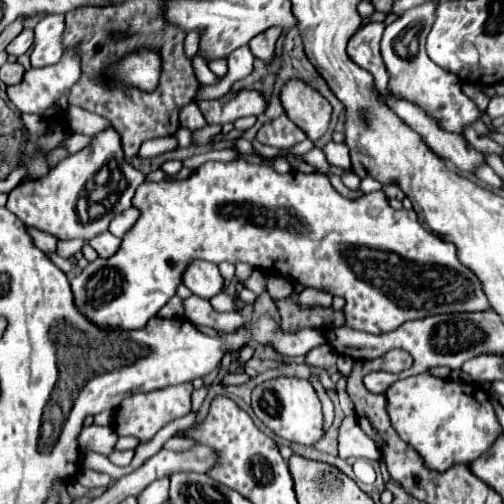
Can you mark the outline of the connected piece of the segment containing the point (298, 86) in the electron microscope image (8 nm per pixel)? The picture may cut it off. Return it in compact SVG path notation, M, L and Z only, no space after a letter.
M288 80L280 90L280 102L286 116L304 130L310 140L318 140L328 130L332 106L306 82Z

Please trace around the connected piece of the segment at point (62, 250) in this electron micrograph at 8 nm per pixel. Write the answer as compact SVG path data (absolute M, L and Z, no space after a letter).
M72 239L59 241L57 243L56 254L64 256L64 258L72 258L76 252L81 251L85 242L81 239Z

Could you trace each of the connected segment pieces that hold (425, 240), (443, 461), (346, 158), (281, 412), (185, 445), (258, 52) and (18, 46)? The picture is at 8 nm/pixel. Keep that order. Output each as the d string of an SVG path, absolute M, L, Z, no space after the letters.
M242 158L234 160L234 162L206 162L202 164L198 170L194 170L190 174L190 178L182 180L182 182L144 182L136 196L134 196L134 206L140 208L140 218L136 222L136 226L132 226L118 252L114 256L110 256L108 260L94 260L92 264L88 264L80 274L76 274L74 278L70 278L70 288L74 294L74 304L78 308L78 312L82 312L92 324L96 324L98 328L112 328L112 330L140 330L142 326L146 326L146 322L158 314L158 310L176 294L176 286L182 282L182 268L186 268L186 264L194 258L202 258L214 264L220 262L246 262L252 268L262 268L262 270L272 270L278 272L282 276L286 276L292 282L302 282L306 288L316 286L316 288L324 288L328 292L332 292L334 296L342 296L346 300L344 312L346 312L346 326L350 328L358 328L362 332L370 332L370 334L386 334L396 330L400 324L404 324L406 320L416 320L422 316L432 316L432 314L448 314L448 312L486 312L492 310L488 304L488 298L482 290L480 280L476 278L476 274L466 268L458 256L456 256L456 246L452 242L442 240L440 236L436 236L434 232L428 232L420 222L414 210L394 210L388 206L388 198L384 196L384 192L370 192L364 194L356 200L344 198L342 194L338 194L334 190L334 186L330 184L326 174L302 174L302 172L288 172L288 174L278 174L276 170L268 168L268 166L258 166L258 164L248 164Z
M418 374L394 382L386 392L386 412L398 436L414 446L430 470L448 470L452 464L476 460L502 432L488 394L474 384L458 384Z
M328 142L328 144L322 148L322 152L326 154L328 164L338 166L338 168L342 168L342 170L350 170L350 154L348 154L346 144Z
M274 378L258 384L252 390L252 410L254 414L280 438L312 446L320 440L322 432L322 406L316 390L308 380L298 378Z
M183 436L170 438L163 446L164 449L172 451L185 451L196 445L193 439L185 438Z
M268 28L266 32L254 36L250 40L250 52L256 56L256 58L262 58L264 62L270 62L272 56L274 56L274 44L276 40L280 38L282 34L282 28Z
M22 30L6 48L8 54L14 54L14 56L20 56L20 54L26 54L28 48L34 44L34 32L32 30Z

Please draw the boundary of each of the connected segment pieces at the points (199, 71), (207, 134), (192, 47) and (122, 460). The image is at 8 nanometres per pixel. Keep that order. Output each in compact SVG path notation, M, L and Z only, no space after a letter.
M195 56L193 58L193 68L200 84L216 84L218 77L209 69L208 63L203 58Z
M204 126L204 128L192 132L192 142L194 142L194 146L206 146L214 140L216 134L220 134L220 126Z
M192 30L187 34L184 42L185 55L188 58L193 58L198 51L200 42L200 32Z
M126 450L126 452L112 452L112 454L108 454L108 460L110 460L112 464L116 464L116 466L128 466L130 460L132 460L132 456L134 456L132 450Z

